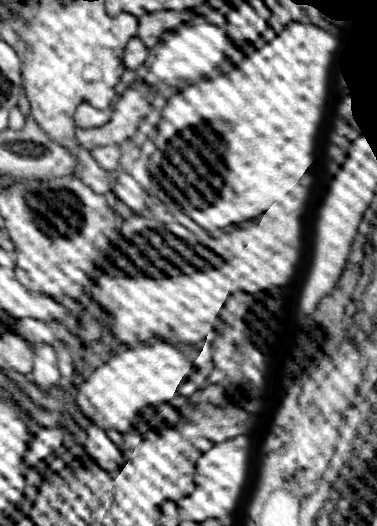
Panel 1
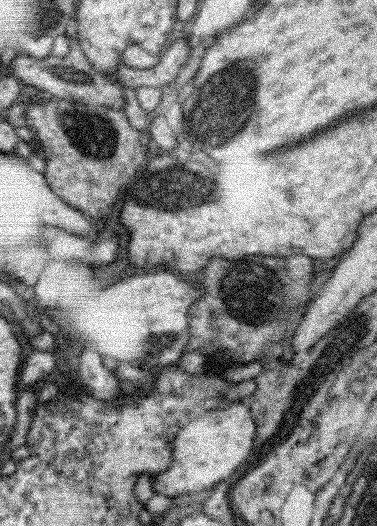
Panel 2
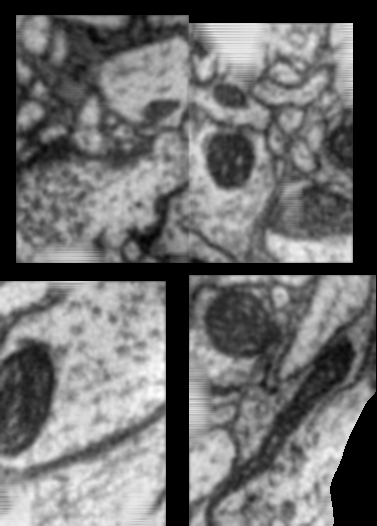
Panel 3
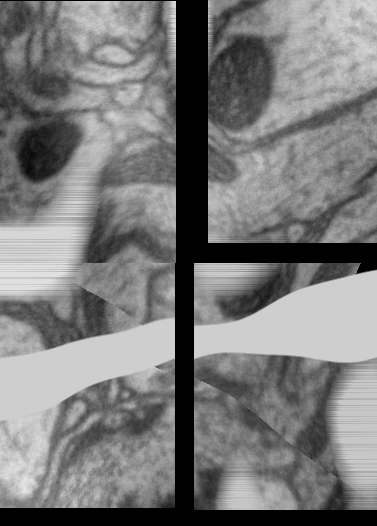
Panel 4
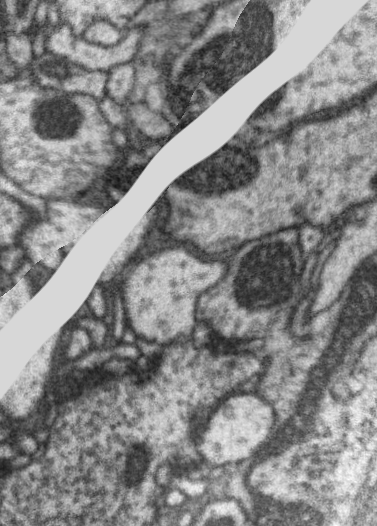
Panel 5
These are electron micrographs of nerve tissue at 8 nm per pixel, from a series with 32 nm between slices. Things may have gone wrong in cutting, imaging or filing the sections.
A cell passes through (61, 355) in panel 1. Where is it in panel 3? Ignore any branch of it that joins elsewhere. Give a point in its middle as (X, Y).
(60, 40)

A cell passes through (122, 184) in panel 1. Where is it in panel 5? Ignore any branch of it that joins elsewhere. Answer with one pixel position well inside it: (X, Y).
(152, 125)

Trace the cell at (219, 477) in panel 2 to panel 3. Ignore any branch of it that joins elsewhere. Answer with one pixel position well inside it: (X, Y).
(194, 471)

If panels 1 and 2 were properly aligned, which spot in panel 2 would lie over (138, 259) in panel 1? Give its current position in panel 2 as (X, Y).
(156, 191)

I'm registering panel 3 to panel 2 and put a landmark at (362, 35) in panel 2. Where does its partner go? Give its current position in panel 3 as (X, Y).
(133, 357)

